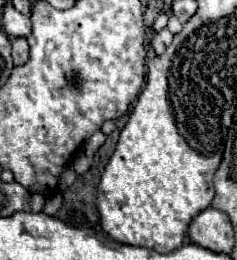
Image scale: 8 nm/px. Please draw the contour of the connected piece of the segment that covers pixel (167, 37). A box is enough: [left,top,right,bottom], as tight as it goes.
[151,28,173,54]

